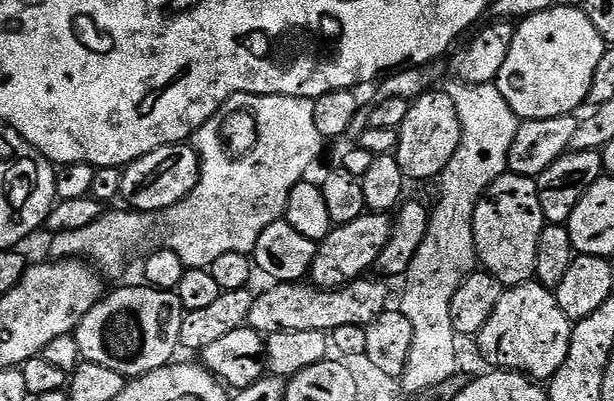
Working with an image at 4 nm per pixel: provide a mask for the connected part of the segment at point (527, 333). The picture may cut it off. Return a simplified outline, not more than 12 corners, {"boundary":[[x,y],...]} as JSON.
{"boundary":[[544,284],[498,296],[475,341],[501,371],[548,379],[570,322]]}

